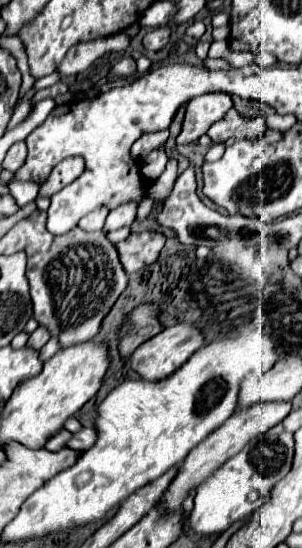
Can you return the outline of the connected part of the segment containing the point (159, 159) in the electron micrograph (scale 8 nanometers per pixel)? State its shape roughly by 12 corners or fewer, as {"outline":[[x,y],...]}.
{"outline":[[153,150],[141,163],[141,174],[157,179],[168,157],[163,150]]}

